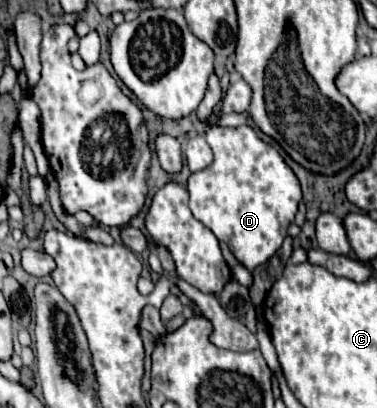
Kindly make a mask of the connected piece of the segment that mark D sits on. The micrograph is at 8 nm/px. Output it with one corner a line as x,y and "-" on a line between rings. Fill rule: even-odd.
212,125
206,131
206,141
214,153
214,163
190,175
190,211
218,241
230,247
240,265
254,271
280,249
286,229
294,221
298,203
302,201
298,177
282,155
262,141
250,125

